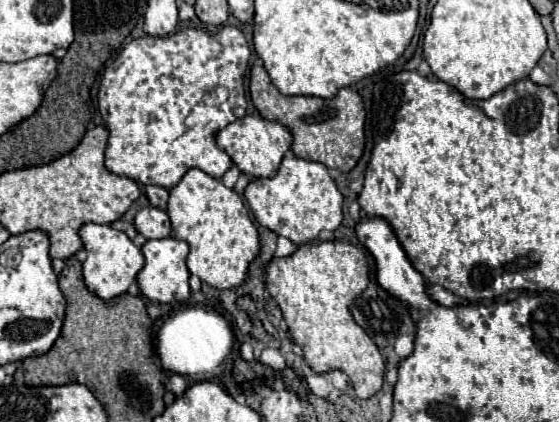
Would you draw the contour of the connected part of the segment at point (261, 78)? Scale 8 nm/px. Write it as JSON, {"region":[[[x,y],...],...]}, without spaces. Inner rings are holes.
{"region":[[[261,65],[251,69],[251,101],[261,113],[261,117],[269,121],[277,121],[285,125],[293,133],[291,151],[305,159],[323,163],[329,169],[339,169],[349,173],[363,155],[365,149],[365,105],[357,91],[341,89],[335,99],[319,99],[319,97],[287,97],[279,93],[279,89],[271,83],[271,77]]]}

